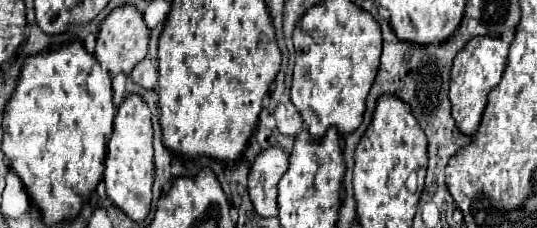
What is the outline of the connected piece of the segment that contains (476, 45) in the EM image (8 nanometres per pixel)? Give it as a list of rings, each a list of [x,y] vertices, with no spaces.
[[[473,38],[467,42],[467,46],[455,56],[453,68],[451,68],[451,90],[449,98],[453,104],[453,118],[457,122],[457,128],[473,136],[475,130],[479,128],[479,122],[483,118],[483,110],[487,106],[487,94],[501,82],[501,74],[507,64],[507,54],[509,54],[509,44],[503,42],[501,38]]]

